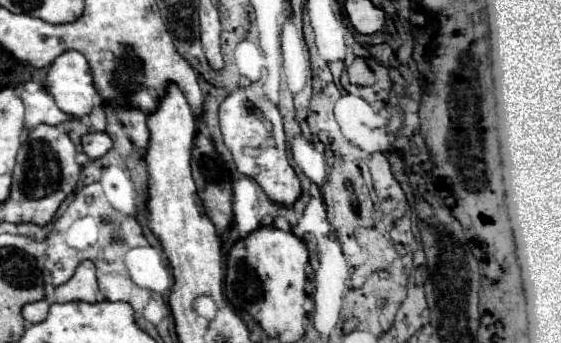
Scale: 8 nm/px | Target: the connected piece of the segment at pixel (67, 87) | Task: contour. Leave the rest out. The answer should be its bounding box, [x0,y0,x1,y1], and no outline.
[46,50,96,118]

